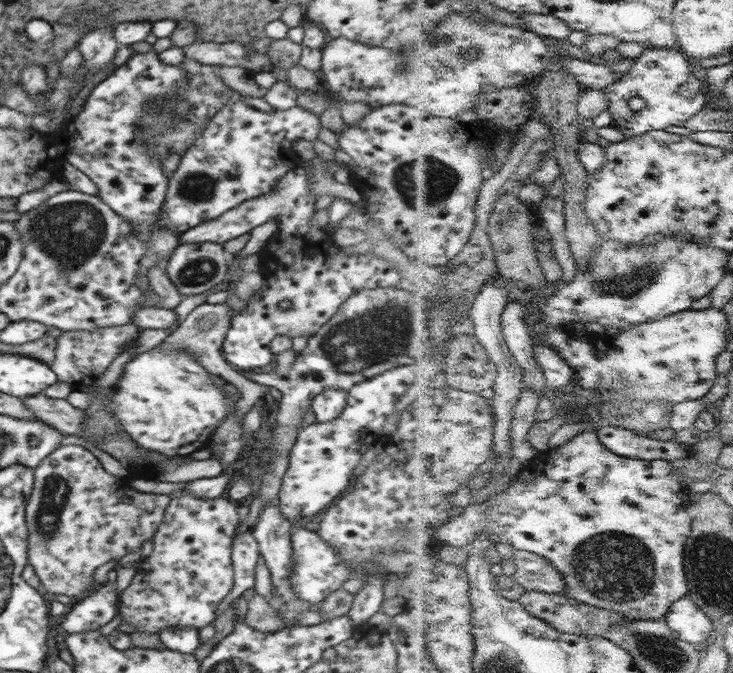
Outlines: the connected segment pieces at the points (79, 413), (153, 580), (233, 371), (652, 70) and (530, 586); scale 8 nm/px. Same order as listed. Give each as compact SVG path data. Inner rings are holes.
M40 393L20 399L26 403L28 409L34 411L36 418L46 422L52 428L58 428L62 434L82 433L84 411L70 405L66 398L50 398L44 393Z
M188 492L173 494L164 512L165 520L152 540L154 552L139 564L132 583L118 596L118 613L122 624L128 622L140 632L159 634L166 627L192 627L200 630L213 624L216 620L217 605L234 586L231 553L233 538L240 523L237 507L237 503L225 496L206 500L194 498Z
M205 302L200 304L186 316L181 326L175 332L172 331L161 344L162 348L166 348L166 350L182 350L182 352L192 354L192 356L200 362L202 368L206 368L208 372L212 372L212 374L216 374L218 377L222 377L236 386L240 392L239 401L236 401L236 413L244 418L246 413L258 402L258 400L261 400L263 395L268 391L276 402L282 401L282 393L273 386L266 386L264 384L258 384L253 380L248 380L248 378L242 376L242 374L238 372L238 368L235 364L229 363L224 358L222 351L223 342L224 337L226 337L226 332L230 327L232 313L234 313L234 310L227 303L208 304Z
M647 48L621 80L602 91L611 100L615 117L613 125L625 132L628 139L668 126L684 126L696 114L710 107L704 82L698 79L689 59L679 49ZM636 97L646 102L646 107L638 112L630 106L630 100Z
M518 549L514 562L517 565L515 577L526 590L564 594L569 590L565 574L546 556Z

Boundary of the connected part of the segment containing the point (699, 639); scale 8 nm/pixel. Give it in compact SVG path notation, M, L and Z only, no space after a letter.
M688 597L673 605L667 619L676 636L695 645L706 644L714 632L714 620Z

